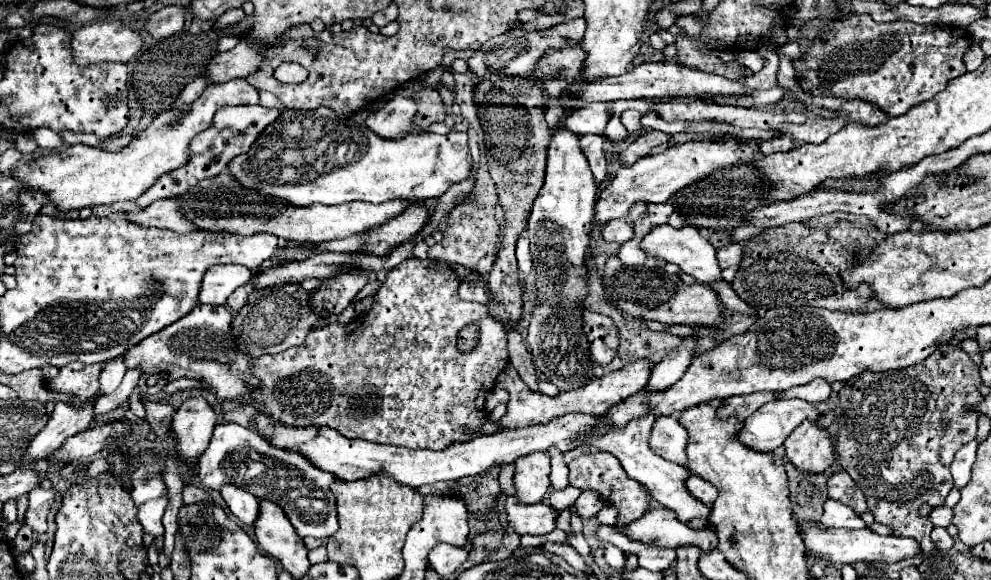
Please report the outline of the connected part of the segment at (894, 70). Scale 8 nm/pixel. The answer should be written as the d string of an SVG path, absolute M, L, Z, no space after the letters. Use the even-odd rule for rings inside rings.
M852 15L838 17L832 25L836 33L824 31L814 43L806 49L800 61L794 61L796 77L802 91L810 95L832 95L842 99L864 99L866 103L874 103L888 117L904 115L908 109L932 99L938 91L942 91L948 81L966 73L964 69L964 53L972 45L972 35L960 27L936 27L936 25L916 25L910 21L892 21L892 23L876 23L868 15Z

